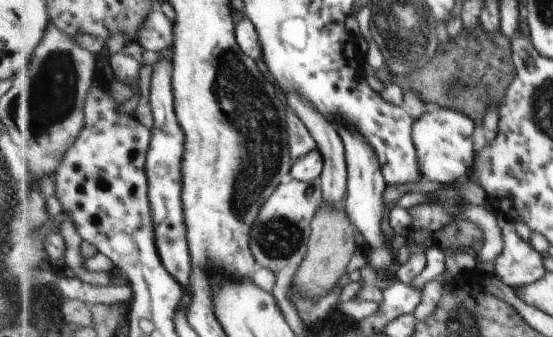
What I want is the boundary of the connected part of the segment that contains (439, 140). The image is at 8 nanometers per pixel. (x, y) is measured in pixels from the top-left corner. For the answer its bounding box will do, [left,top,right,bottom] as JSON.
[414,105,477,186]

